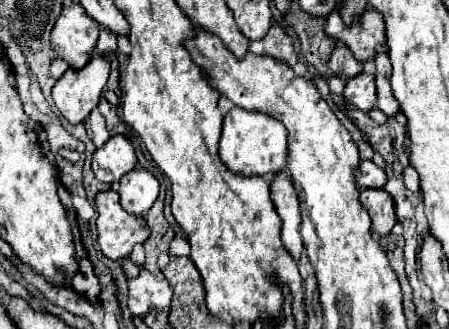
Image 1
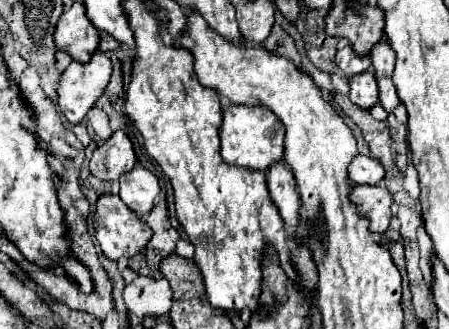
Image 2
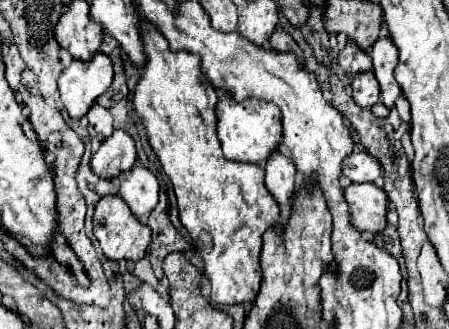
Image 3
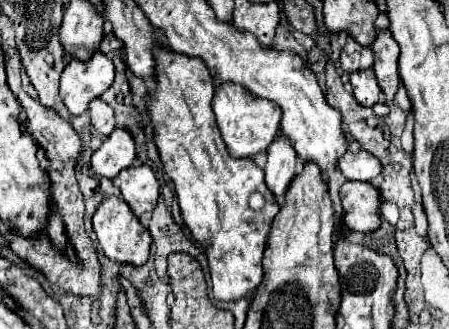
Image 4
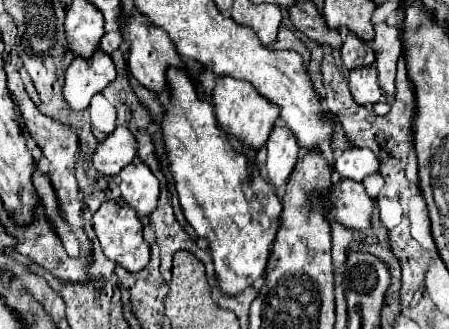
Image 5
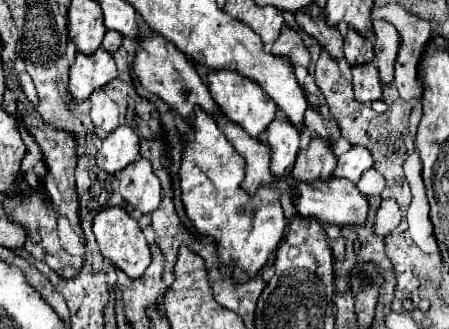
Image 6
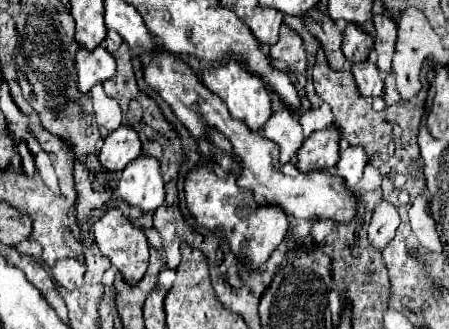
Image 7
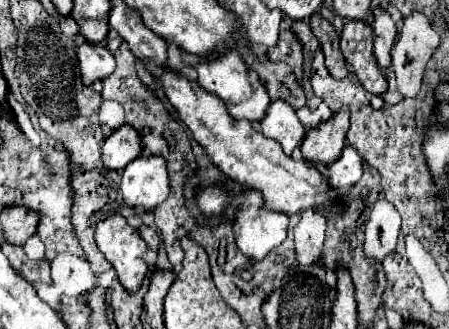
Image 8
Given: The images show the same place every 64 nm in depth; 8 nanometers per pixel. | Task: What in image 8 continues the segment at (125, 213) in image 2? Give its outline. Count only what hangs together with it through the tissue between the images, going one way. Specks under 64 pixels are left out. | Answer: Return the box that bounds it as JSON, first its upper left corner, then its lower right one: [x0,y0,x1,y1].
[96,214,148,292]

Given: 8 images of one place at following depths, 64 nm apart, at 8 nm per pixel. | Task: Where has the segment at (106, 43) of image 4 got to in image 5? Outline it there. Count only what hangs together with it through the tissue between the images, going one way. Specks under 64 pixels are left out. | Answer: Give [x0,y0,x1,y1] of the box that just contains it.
[100,30,122,54]

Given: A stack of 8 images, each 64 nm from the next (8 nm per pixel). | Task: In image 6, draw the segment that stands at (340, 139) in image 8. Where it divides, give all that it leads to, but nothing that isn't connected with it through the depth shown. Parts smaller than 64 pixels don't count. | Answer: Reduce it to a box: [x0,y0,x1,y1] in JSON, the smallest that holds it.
[292,138,336,182]

